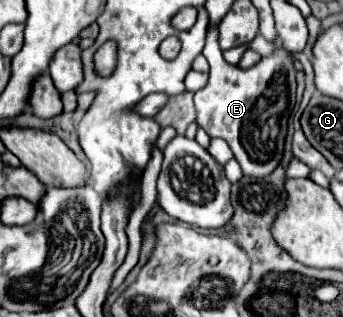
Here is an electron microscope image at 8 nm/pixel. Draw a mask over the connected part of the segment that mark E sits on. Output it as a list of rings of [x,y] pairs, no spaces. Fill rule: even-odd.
[[[218,27],[208,29],[204,57],[210,63],[208,85],[194,93],[198,111],[198,125],[210,135],[224,139],[244,175],[266,177],[282,161],[284,139],[288,133],[288,117],[296,101],[296,73],[290,55],[278,47],[276,55],[262,59],[250,69],[228,67],[222,53],[218,53]]]

